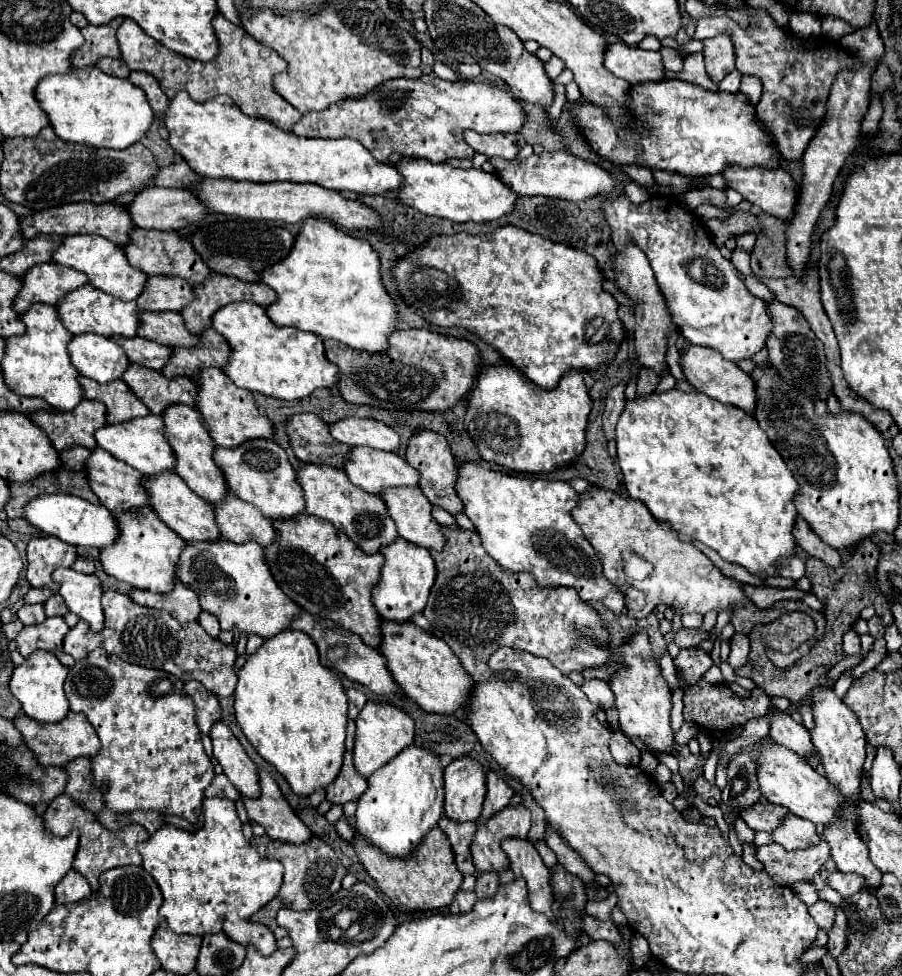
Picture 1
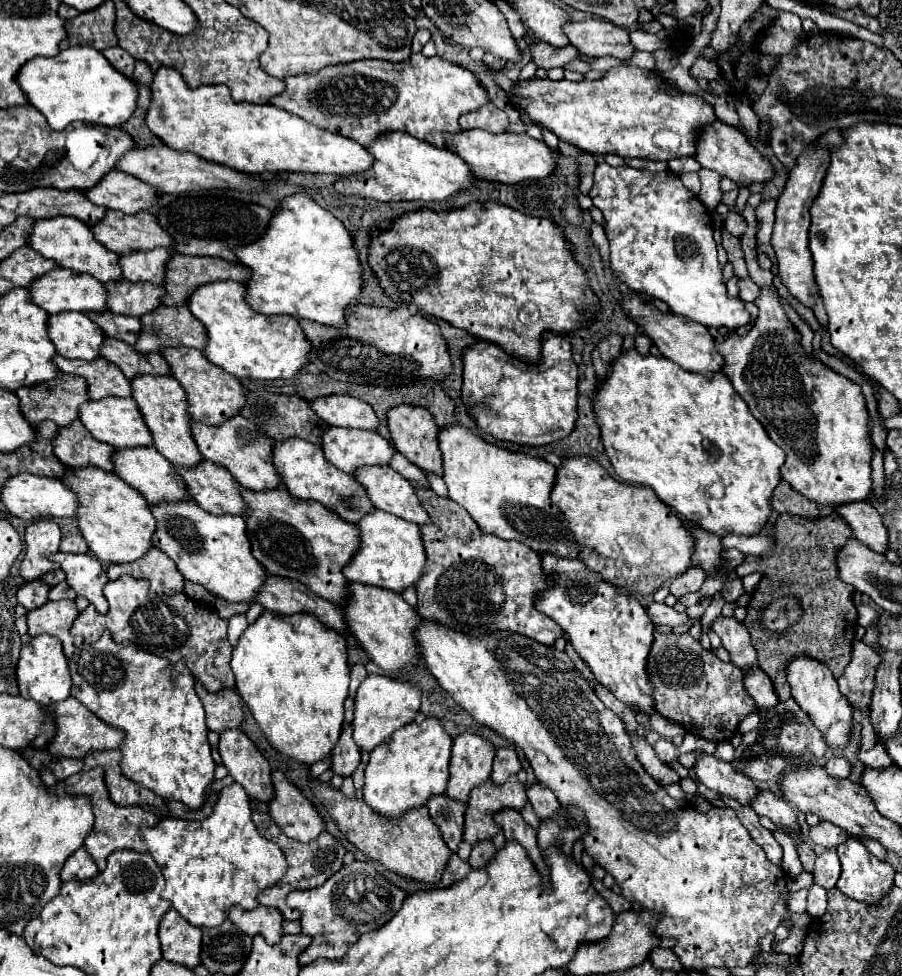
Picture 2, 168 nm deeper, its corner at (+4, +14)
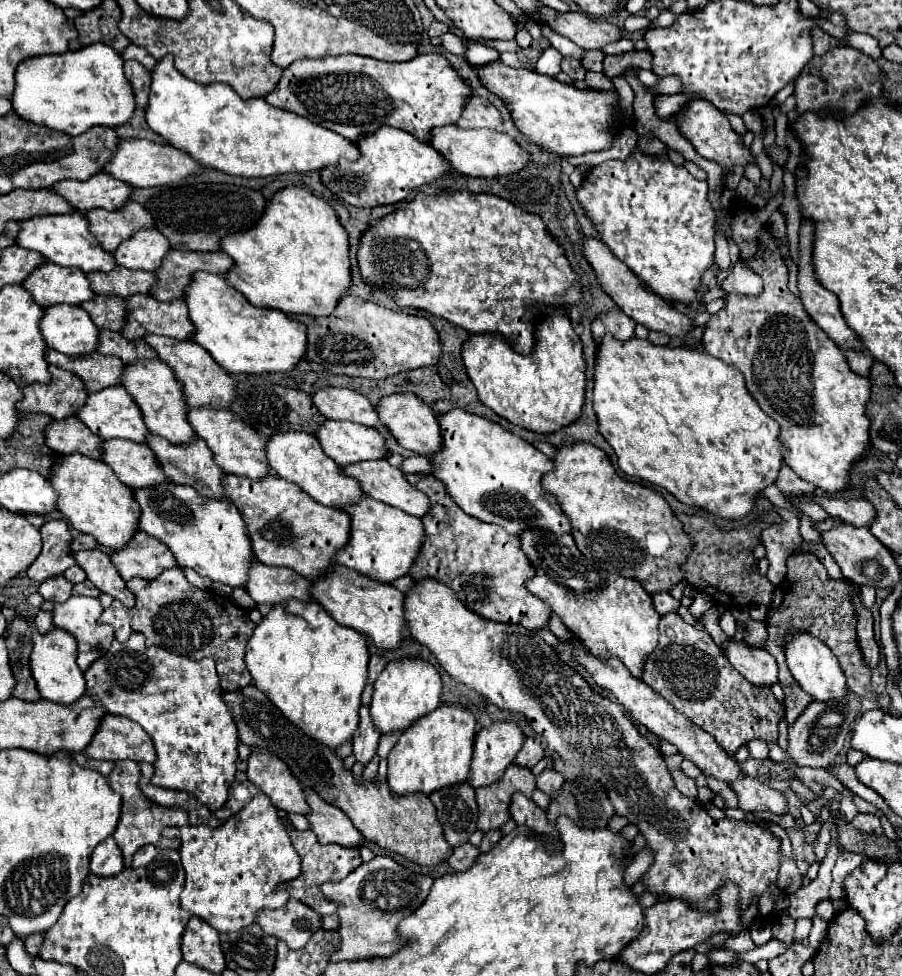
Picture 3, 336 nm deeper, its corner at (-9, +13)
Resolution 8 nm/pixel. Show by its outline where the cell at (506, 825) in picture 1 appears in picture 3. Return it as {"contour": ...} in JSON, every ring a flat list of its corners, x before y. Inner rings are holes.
{"contour":[[510,766,504,776,480,790,476,790,476,800,480,808,478,830,484,834,490,830,498,830,502,824,510,820,510,800,516,792,522,792,526,798,532,798,536,788,536,778,528,768]]}

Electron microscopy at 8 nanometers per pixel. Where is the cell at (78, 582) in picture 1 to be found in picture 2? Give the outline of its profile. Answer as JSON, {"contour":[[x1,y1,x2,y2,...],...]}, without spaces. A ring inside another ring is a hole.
{"contour":[[55,553,53,555,53,561,61,565,61,569,65,571,67,575,67,583,69,587,89,599,99,613,107,613,109,611,109,605,107,605,107,599,103,597,103,585,109,581,107,579,107,573,103,571,101,563,85,553]]}

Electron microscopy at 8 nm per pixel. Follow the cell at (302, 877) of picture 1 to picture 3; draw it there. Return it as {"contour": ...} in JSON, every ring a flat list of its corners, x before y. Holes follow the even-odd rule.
{"contour":[[280,818,280,822,286,826,288,836,290,836,292,844,294,844,296,852,298,852,300,858,302,858,302,874,288,884,288,894,290,894,290,898,298,898,298,900,304,902,306,906,314,908,314,912,320,914,320,916,334,914,334,912,336,912,336,904,322,900,322,898,320,898,322,894,320,894,318,886,324,884,324,882,338,882,338,880,346,878,358,864,362,864,362,858,360,858,358,848,348,848,348,846,340,846,340,844,326,844,326,846,324,846,324,844,320,844,320,842,316,840,316,834,314,834,312,830,300,832,300,830,296,830,294,826,290,826,286,818]]}

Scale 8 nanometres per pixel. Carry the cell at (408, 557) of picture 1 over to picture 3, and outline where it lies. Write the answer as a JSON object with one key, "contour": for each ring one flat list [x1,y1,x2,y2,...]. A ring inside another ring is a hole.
{"contour":[[370,496,350,508,344,508,344,512,348,512,352,518,352,536,348,546,336,552,338,564,348,566,378,582,394,582,396,578,410,574,410,566,414,564,414,558,418,558,418,550,422,548,422,538,426,534,422,530,420,518,378,502]]}

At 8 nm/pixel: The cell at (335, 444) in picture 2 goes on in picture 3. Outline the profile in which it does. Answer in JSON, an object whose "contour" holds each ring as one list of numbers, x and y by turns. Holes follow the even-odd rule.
{"contour":[[326,420,316,436,324,452,342,468,364,460,382,460,386,456,384,436,362,424]]}

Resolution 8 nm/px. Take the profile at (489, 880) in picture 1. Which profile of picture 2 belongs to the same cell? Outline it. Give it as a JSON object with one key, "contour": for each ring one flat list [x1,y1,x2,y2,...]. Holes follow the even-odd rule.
{"contour":[[479,841,477,845,473,845,473,851,469,855,469,865,473,869,481,869,491,857,493,857,495,845,491,841]]}

